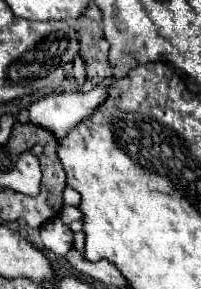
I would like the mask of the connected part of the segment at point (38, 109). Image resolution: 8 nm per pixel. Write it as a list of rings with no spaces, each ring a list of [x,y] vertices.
[[[98,84],[90,92],[60,92],[46,94],[28,106],[28,118],[32,124],[50,130],[56,138],[68,136],[70,128],[76,128],[102,100],[106,100],[108,84]]]

